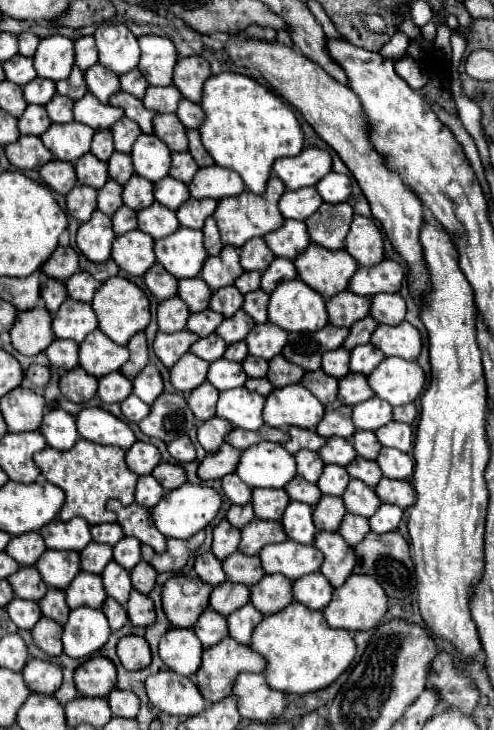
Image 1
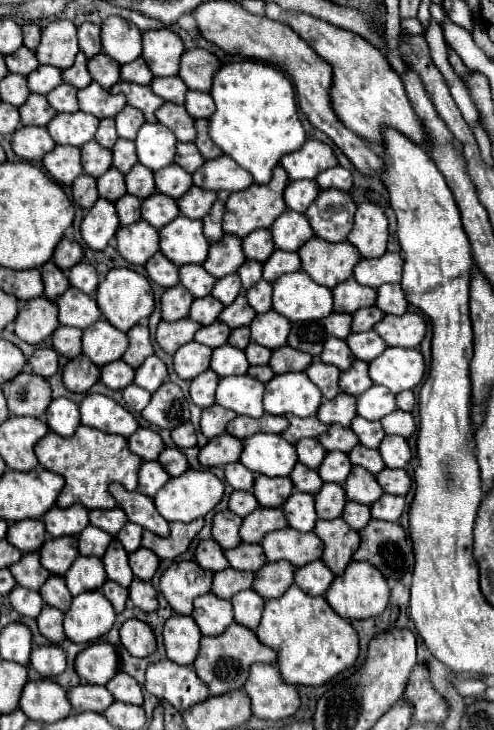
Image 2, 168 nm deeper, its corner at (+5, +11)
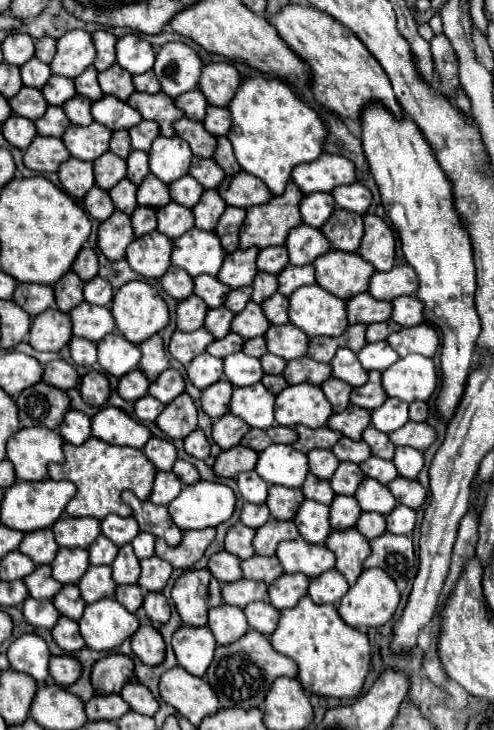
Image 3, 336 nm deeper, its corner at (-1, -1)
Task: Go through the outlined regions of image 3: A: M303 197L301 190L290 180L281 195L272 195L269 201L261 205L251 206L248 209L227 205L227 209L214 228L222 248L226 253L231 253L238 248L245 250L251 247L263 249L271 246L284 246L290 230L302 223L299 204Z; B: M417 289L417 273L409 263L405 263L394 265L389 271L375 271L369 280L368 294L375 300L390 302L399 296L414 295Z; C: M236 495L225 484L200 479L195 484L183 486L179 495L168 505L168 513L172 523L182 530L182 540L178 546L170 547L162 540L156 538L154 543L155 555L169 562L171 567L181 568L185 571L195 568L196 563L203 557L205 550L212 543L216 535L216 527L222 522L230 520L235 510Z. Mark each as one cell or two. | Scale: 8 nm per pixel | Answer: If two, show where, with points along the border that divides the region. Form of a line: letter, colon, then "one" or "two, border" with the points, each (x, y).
A: two, border (246, 209), (243, 221), (238, 229), (238, 247)
B: one
C: two, border (215, 528), (186, 528), (182, 531)

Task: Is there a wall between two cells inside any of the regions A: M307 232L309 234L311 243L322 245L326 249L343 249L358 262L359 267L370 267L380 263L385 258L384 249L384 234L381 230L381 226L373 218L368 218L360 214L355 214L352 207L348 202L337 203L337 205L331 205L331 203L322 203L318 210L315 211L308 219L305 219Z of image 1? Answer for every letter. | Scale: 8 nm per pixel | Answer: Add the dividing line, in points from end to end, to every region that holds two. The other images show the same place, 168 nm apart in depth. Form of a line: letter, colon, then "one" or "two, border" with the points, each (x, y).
A: two, border (355, 214), (350, 221), (343, 247)

